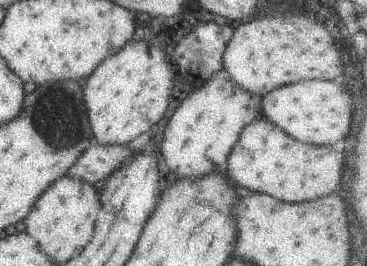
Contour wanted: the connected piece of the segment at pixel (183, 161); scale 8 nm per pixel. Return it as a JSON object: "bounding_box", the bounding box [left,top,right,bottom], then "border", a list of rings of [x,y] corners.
{"bounding_box":[160,68,261,178],"border":[[[223,68],[211,74],[211,77],[207,77],[196,90],[192,90],[174,109],[163,129],[160,152],[165,159],[164,165],[170,170],[170,178],[198,178],[210,171],[224,172],[226,157],[238,140],[242,129],[261,116],[260,99],[261,97],[241,89]]]}

